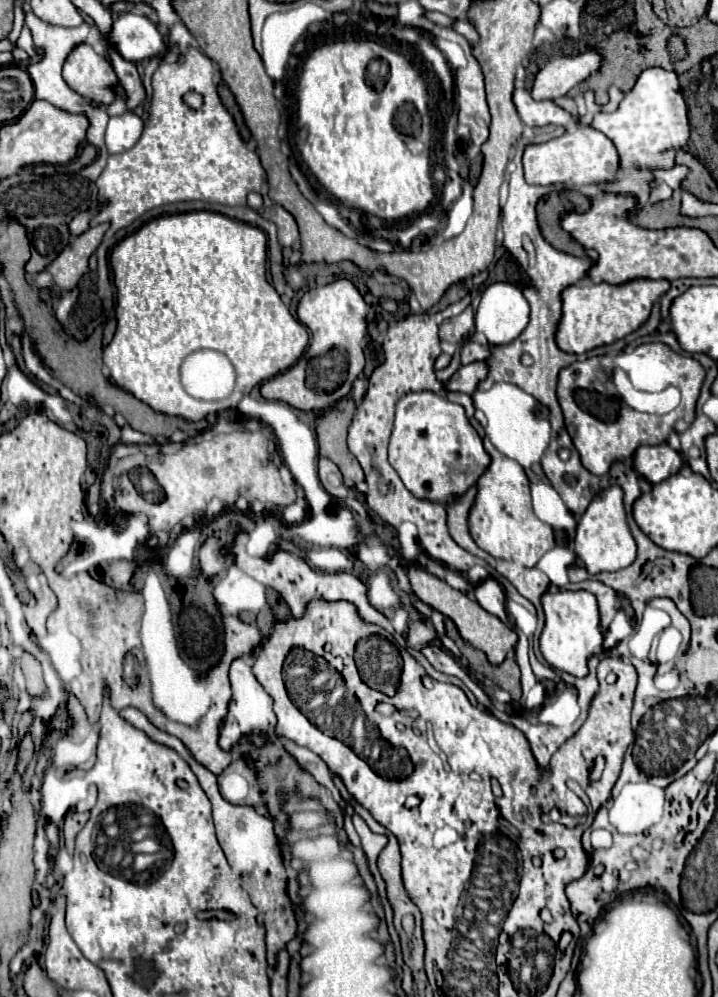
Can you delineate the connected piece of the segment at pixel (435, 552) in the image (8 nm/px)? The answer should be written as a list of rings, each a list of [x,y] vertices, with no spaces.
[[[368,463],[368,467],[362,467],[362,469],[364,469],[364,475],[366,475],[366,483],[368,483],[366,503],[368,503],[368,507],[370,507],[374,513],[378,513],[386,523],[390,523],[392,527],[398,527],[402,521],[412,521],[412,523],[418,527],[420,545],[422,545],[422,549],[424,549],[430,557],[434,557],[436,561],[440,561],[440,563],[444,563],[446,567],[450,567],[450,569],[454,569],[454,571],[460,571],[460,573],[468,571],[468,569],[474,567],[474,565],[488,567],[490,573],[498,579],[498,583],[506,589],[506,595],[508,595],[512,601],[524,605],[528,611],[536,611],[534,605],[532,605],[526,597],[522,597],[522,595],[516,591],[516,587],[512,587],[512,583],[510,583],[508,579],[504,579],[504,575],[500,575],[494,567],[490,567],[490,565],[488,565],[486,561],[482,561],[480,557],[474,557],[472,553],[464,551],[464,549],[452,539],[452,535],[450,535],[450,531],[448,531],[448,513],[446,513],[446,507],[444,507],[444,505],[440,505],[440,503],[430,503],[430,501],[420,501],[420,499],[412,497],[412,493],[402,485],[402,481],[400,481],[400,477],[398,477],[398,473],[396,473],[394,469],[388,471],[388,483],[392,485],[390,493],[388,493],[388,495],[380,495],[378,489],[376,489],[378,475],[376,475],[376,471],[372,471],[372,463]]]

